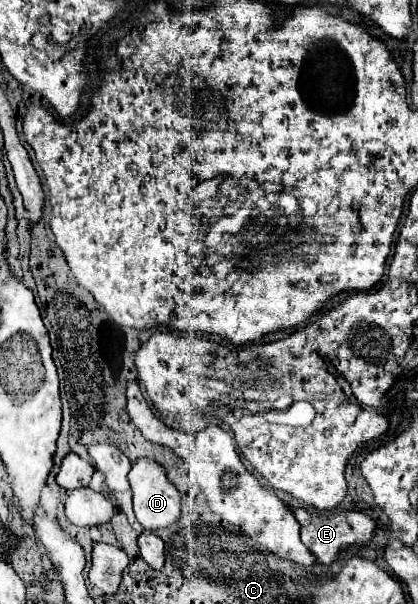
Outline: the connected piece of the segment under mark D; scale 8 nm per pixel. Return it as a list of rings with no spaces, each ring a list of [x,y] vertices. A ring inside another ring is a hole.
[[[145,458],[133,462],[133,468],[129,472],[129,482],[131,482],[131,492],[133,492],[133,510],[139,524],[145,530],[155,532],[159,528],[167,528],[175,524],[181,518],[181,496],[177,488],[167,480],[165,470],[161,470],[157,462],[151,462]]]

